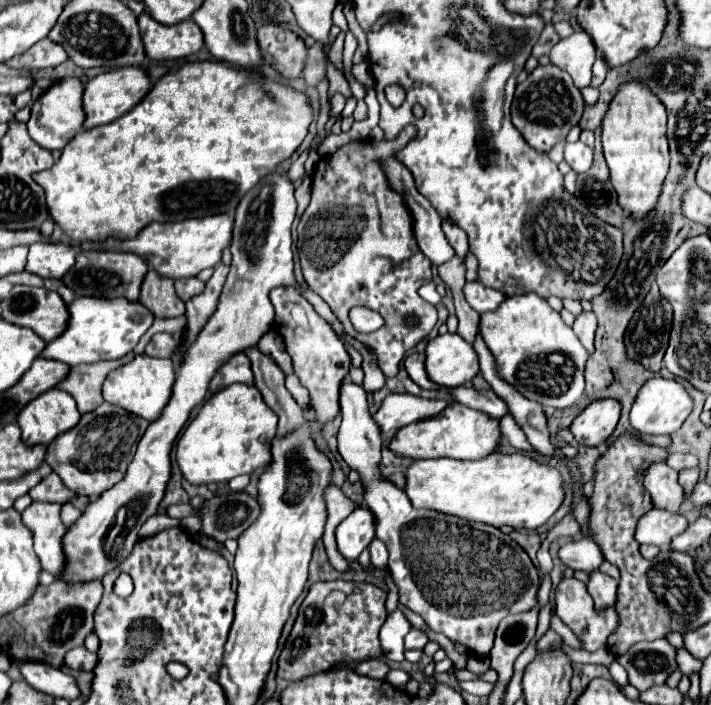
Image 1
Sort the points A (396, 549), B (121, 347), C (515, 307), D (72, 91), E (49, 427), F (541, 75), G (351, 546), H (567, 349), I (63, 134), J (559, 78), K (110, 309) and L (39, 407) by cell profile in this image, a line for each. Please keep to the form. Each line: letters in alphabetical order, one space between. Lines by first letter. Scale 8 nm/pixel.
A
B K
C H
D I
E L
F J
G

